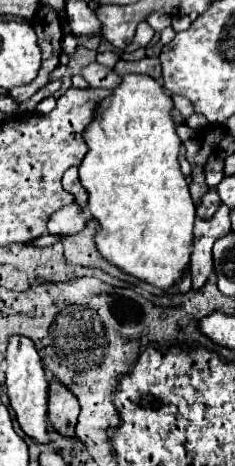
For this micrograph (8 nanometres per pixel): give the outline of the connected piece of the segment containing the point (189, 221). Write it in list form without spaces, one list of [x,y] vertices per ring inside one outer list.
[[[125,74],[121,86],[113,90],[109,100],[101,102],[97,118],[85,130],[89,152],[79,166],[79,180],[89,196],[87,208],[99,222],[99,230],[95,234],[97,252],[123,274],[153,284],[163,292],[183,280],[183,274],[191,262],[195,222],[195,204],[177,160],[181,140],[175,134],[171,110],[173,100],[157,80],[149,76]]]

